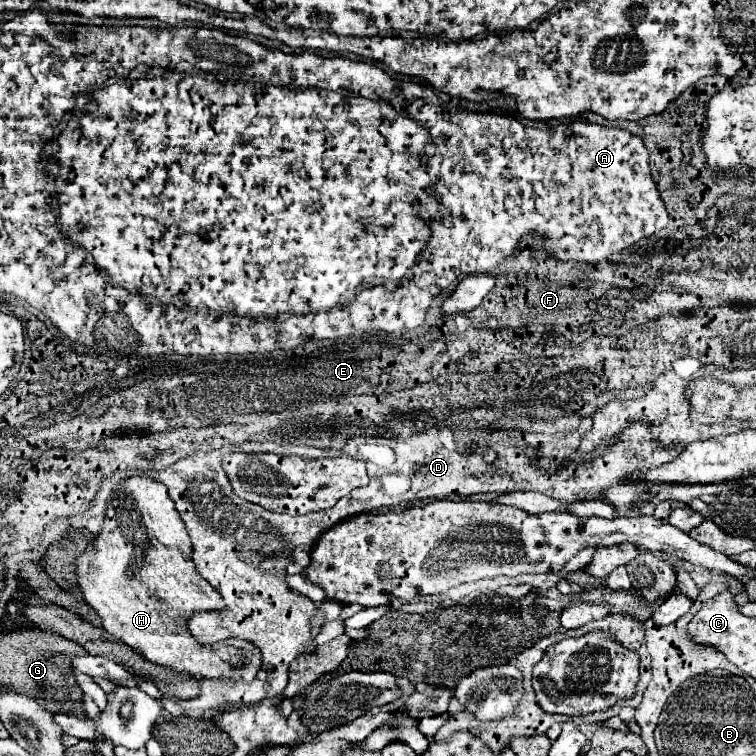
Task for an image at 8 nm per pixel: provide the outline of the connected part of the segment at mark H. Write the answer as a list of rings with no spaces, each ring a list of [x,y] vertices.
[[[130,477],[122,481],[108,501],[104,527],[96,535],[96,541],[90,541],[90,547],[84,551],[76,551],[74,559],[70,561],[72,565],[68,571],[70,579],[64,609],[76,611],[82,619],[86,619],[86,605],[90,605],[98,613],[102,629],[146,655],[150,663],[170,667],[178,673],[198,675],[214,681],[222,679],[228,683],[250,683],[258,673],[258,667],[262,665],[262,653],[252,643],[246,643],[244,639],[224,639],[222,643],[212,643],[212,647],[206,647],[190,635],[190,617],[202,611],[222,611],[224,599],[218,595],[218,591],[214,591],[214,587],[210,587],[210,583],[206,583],[206,579],[198,575],[192,561],[190,535],[162,483],[148,477]]]

